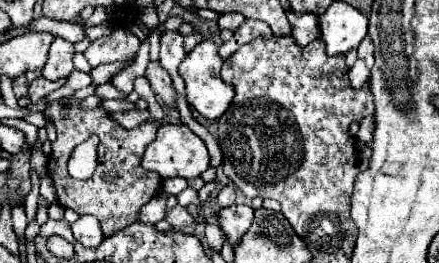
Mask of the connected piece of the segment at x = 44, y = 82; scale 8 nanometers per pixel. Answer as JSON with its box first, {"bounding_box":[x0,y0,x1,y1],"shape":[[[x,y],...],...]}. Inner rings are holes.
{"bounding_box":[29,76,67,102],"shape":[[[43,76],[35,78],[35,80],[31,82],[31,86],[29,86],[29,96],[31,96],[31,102],[39,102],[45,94],[49,94],[49,92],[53,92],[53,90],[61,88],[65,82],[67,82],[67,78],[63,78],[63,80],[55,80],[55,82],[51,82],[51,80],[43,78]]]}

